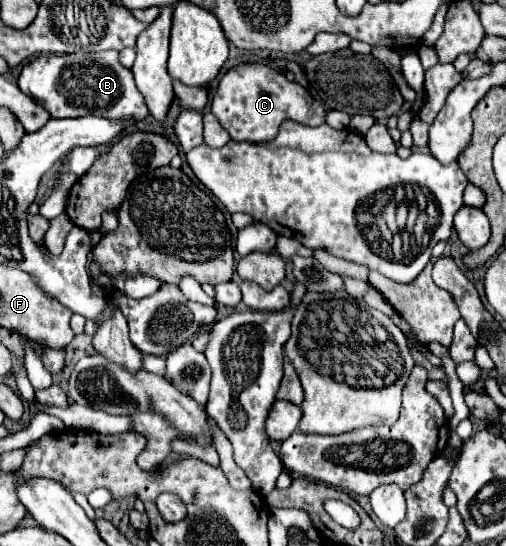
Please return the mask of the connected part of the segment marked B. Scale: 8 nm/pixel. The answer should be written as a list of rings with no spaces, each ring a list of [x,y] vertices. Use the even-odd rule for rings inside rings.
[[[95,51],[95,53],[73,53],[73,55],[39,55],[33,61],[23,65],[19,79],[17,79],[17,85],[25,95],[29,95],[37,103],[41,103],[55,119],[85,117],[85,115],[93,113],[93,115],[105,117],[105,119],[135,117],[137,121],[141,121],[149,115],[143,95],[135,87],[133,73],[131,73],[131,69],[127,69],[119,63],[117,51]]]

